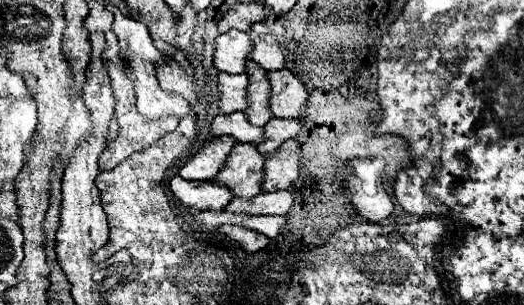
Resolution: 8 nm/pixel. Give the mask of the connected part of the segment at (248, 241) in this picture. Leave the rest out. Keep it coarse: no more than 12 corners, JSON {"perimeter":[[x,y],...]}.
{"perimeter":[[221,225],[219,231],[255,253],[267,247],[269,237],[245,227]]}

